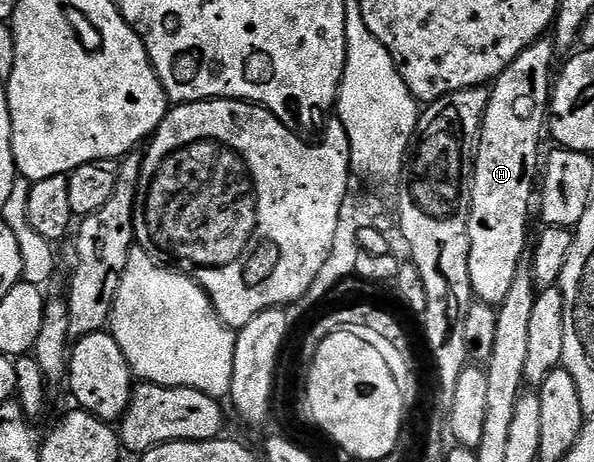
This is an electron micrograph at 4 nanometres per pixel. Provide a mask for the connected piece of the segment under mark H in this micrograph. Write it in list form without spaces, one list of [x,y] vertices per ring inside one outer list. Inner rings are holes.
[[[548,37],[539,39],[539,41],[536,42],[534,45],[530,45],[530,49],[526,49],[522,53],[518,53],[518,57],[514,57],[514,61],[510,64],[510,66],[508,66],[508,68],[505,69],[502,72],[502,74],[500,74],[496,78],[496,80],[494,80],[494,82],[491,84],[490,94],[488,97],[488,104],[486,105],[486,113],[484,114],[484,120],[482,121],[482,125],[480,126],[480,144],[478,144],[478,146],[476,147],[476,164],[474,165],[474,173],[472,174],[472,192],[470,193],[470,205],[468,206],[468,284],[470,284],[472,286],[473,296],[475,296],[475,298],[477,300],[479,300],[479,302],[489,303],[489,305],[494,308],[499,307],[500,303],[502,301],[506,301],[506,293],[508,292],[508,290],[510,290],[510,285],[514,285],[514,277],[518,273],[518,265],[520,264],[520,262],[523,262],[526,257],[526,247],[525,247],[525,251],[524,251],[524,245],[527,243],[527,241],[529,244],[529,241],[530,241],[530,235],[529,235],[529,239],[528,239],[528,206],[530,206],[531,203],[533,206],[533,203],[534,203],[534,187],[533,187],[533,191],[532,191],[532,182],[534,182],[535,179],[537,182],[538,168],[541,166],[541,163],[542,163],[542,155],[541,155],[541,159],[540,159],[540,134],[542,134],[542,133],[545,134],[546,120],[550,114],[550,92],[554,86],[554,67],[553,67],[553,71],[552,71],[552,57],[553,56],[556,57],[557,53],[558,52],[555,48],[551,38],[548,38]]]

